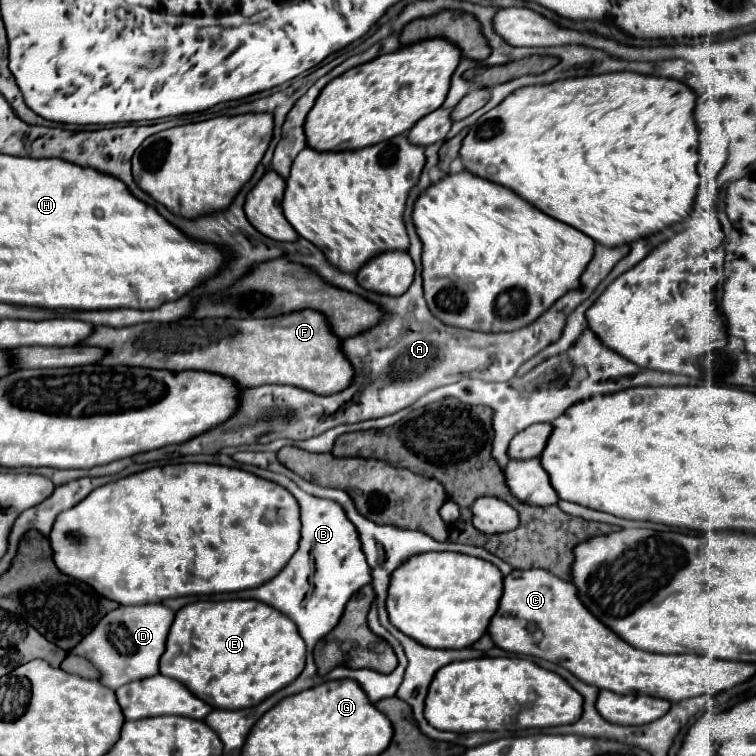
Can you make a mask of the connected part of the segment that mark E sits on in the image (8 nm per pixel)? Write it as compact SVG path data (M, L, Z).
M228 600L228 602L194 602L176 612L176 620L166 640L166 652L160 660L160 674L180 680L192 694L208 702L212 708L240 710L260 704L276 690L294 682L304 670L306 644L298 634L296 624L276 608L258 600Z

